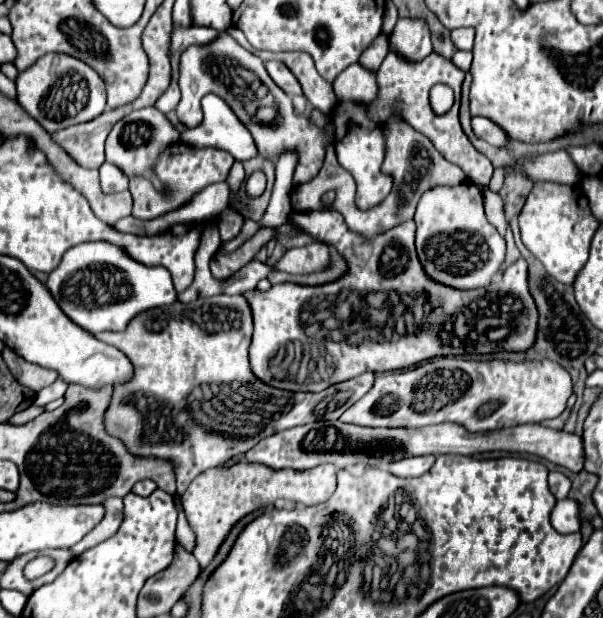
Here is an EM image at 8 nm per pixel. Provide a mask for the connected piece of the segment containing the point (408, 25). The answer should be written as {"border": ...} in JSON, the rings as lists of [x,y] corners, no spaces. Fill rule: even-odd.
{"border":[[[399,18],[389,34],[389,48],[399,50],[409,60],[423,60],[433,52],[431,30],[425,18]]]}

